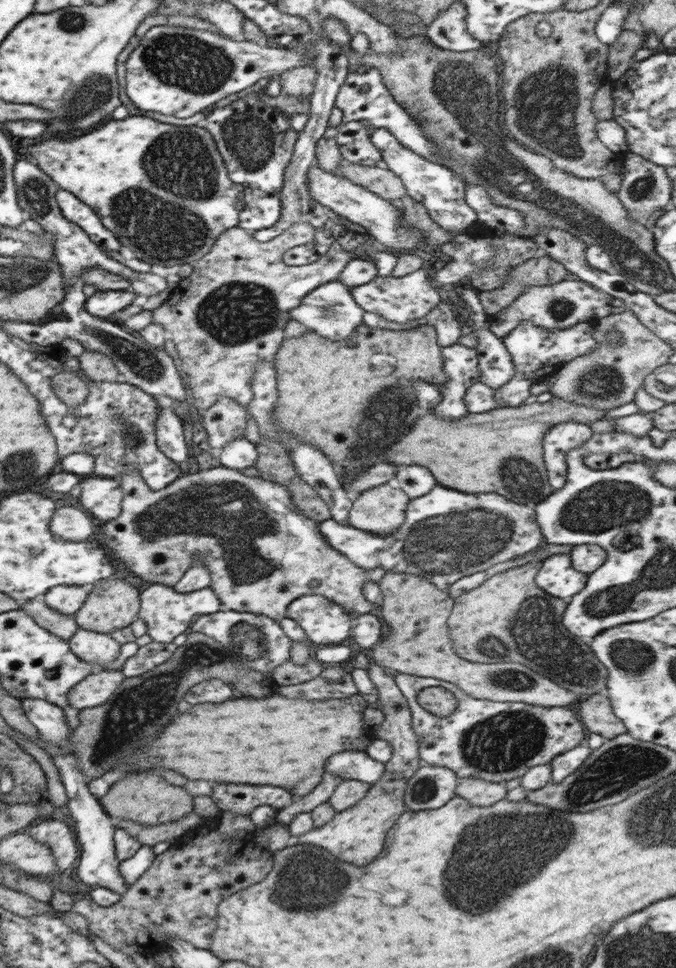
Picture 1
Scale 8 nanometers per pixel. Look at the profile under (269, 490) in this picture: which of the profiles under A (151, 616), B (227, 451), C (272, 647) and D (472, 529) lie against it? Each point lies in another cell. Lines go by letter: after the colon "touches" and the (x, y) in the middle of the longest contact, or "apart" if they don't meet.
A: touches (214, 594)
B: touches (229, 468)
C: touches (253, 613)
D: touches (336, 550)

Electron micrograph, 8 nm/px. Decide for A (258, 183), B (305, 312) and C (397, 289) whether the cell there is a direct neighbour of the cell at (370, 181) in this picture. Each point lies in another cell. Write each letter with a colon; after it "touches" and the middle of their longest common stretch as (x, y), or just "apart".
A: apart
B: apart
C: apart

